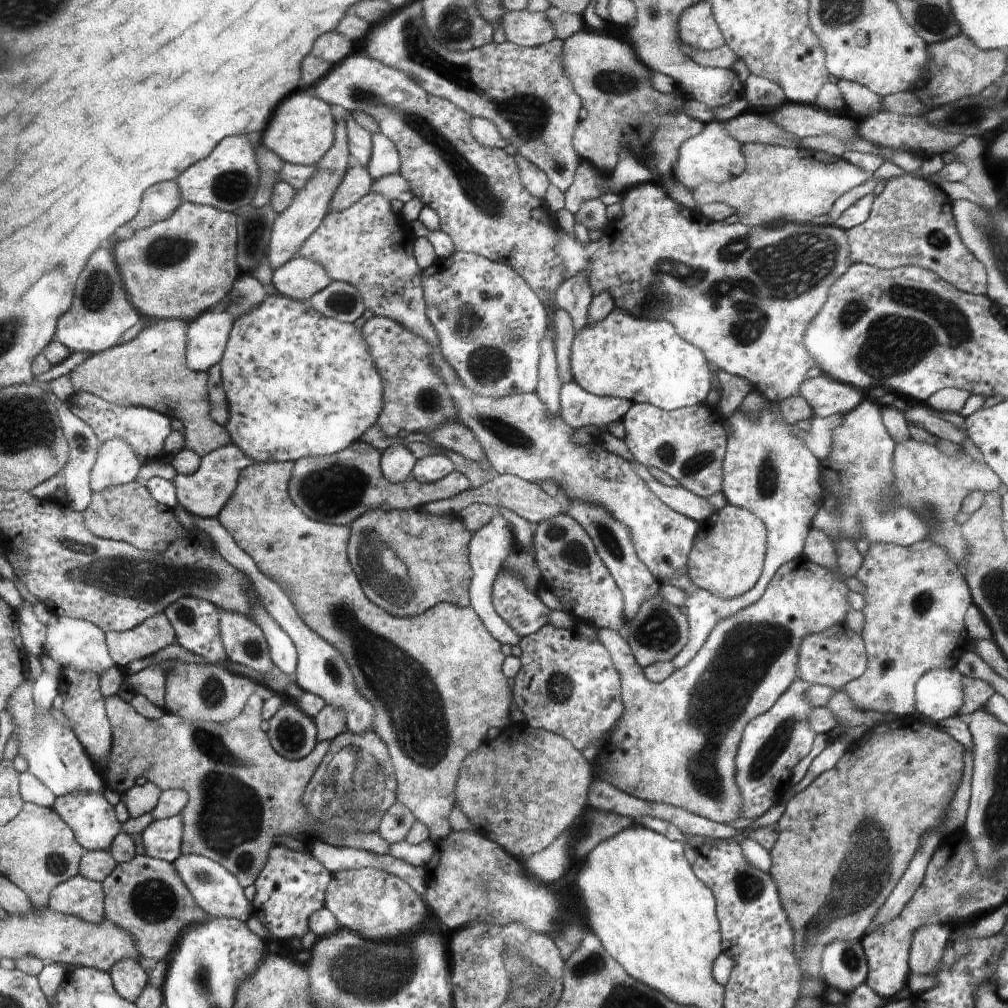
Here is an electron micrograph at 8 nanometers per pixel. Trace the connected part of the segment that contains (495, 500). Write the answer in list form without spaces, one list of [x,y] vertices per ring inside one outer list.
[[[496,474],[492,480],[485,482],[477,489],[470,488],[456,497],[427,503],[426,505],[428,510],[431,510],[431,513],[437,515],[450,513],[458,516],[461,510],[464,510],[464,508],[472,503],[487,504],[493,506],[496,510],[498,508],[508,508],[508,510],[516,512],[518,516],[522,516],[524,520],[528,520],[533,525],[533,528],[538,523],[550,520],[552,517],[565,512],[565,507],[562,503],[559,503],[554,497],[549,496],[540,487],[540,484],[525,481],[511,474]]]

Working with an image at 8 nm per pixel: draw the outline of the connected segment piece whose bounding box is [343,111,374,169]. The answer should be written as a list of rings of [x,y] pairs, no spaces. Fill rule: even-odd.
[[[347,111],[343,116],[345,122],[349,154],[351,161],[363,166],[365,169],[371,162],[371,154],[374,152],[372,132],[364,130],[363,126]]]

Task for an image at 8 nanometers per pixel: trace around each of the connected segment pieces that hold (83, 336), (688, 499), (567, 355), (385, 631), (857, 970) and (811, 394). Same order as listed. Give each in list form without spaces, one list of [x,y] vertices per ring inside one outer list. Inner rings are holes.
[[[104,248],[92,258],[80,277],[75,305],[60,319],[56,340],[68,345],[73,352],[103,353],[116,346],[120,338],[142,320],[142,315],[133,303],[116,254]]]
[[[634,466],[634,468],[651,487],[652,492],[669,507],[672,507],[672,510],[687,515],[689,519],[695,520],[699,524],[716,512],[715,506],[707,498],[698,496],[680,485],[677,487],[664,486],[664,483],[658,482],[651,475],[652,472],[644,466]]]
[[[555,309],[553,313],[556,329],[555,358],[557,360],[557,369],[561,378],[561,384],[564,384],[573,380],[571,350],[574,348],[575,331],[570,315],[566,311]]]
[[[260,462],[260,464],[251,464],[242,470],[240,482],[236,492],[226,508],[220,514],[219,519],[222,524],[234,535],[234,538],[240,542],[240,548],[250,554],[252,560],[257,564],[257,567],[266,576],[270,575],[278,578],[280,582],[289,586],[288,598],[295,606],[297,613],[301,619],[322,638],[326,639],[332,646],[335,646],[343,654],[350,666],[352,666],[353,677],[361,690],[370,702],[374,702],[376,706],[380,706],[380,730],[378,736],[384,742],[388,742],[388,746],[392,746],[392,762],[396,762],[396,778],[400,778],[398,782],[398,802],[408,807],[415,813],[415,818],[425,824],[429,828],[429,839],[434,842],[436,839],[443,839],[451,831],[449,825],[449,814],[455,808],[456,797],[455,788],[459,780],[458,770],[464,758],[468,758],[470,752],[478,749],[478,746],[487,740],[487,732],[490,728],[506,729],[511,725],[512,720],[509,717],[511,708],[514,706],[512,702],[512,693],[508,688],[508,680],[503,673],[502,662],[504,662],[504,654],[500,652],[500,641],[496,639],[482,619],[475,613],[475,610],[470,606],[458,606],[456,603],[440,603],[428,609],[426,613],[419,614],[413,617],[400,618],[393,614],[388,614],[383,607],[378,608],[368,597],[366,592],[362,592],[360,588],[359,577],[355,574],[354,568],[350,568],[350,559],[347,557],[347,542],[350,541],[351,527],[344,525],[331,525],[328,523],[318,522],[308,518],[299,509],[291,495],[288,494],[288,480],[292,472],[294,462]]]
[[[861,941],[832,942],[823,951],[824,980],[845,995],[852,993],[867,981],[870,966]]]
[[[823,373],[804,382],[801,397],[810,405],[813,415],[822,418],[834,413],[846,416],[864,400],[860,389]]]

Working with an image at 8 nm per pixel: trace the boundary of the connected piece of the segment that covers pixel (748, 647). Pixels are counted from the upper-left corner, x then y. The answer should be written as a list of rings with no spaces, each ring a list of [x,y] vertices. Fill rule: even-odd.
[[[850,537],[836,539],[834,548],[837,558],[835,571],[813,563],[806,553],[787,562],[775,574],[759,601],[719,620],[696,656],[661,683],[654,684],[647,679],[645,668],[637,662],[621,632],[597,629],[597,640],[610,651],[612,662],[622,676],[625,710],[611,738],[600,744],[600,754],[591,765],[594,780],[608,781],[637,799],[683,808],[717,823],[728,825],[742,817],[743,800],[735,781],[735,760],[744,727],[753,718],[770,710],[798,678],[804,638],[844,623],[852,610],[848,603],[850,585],[845,579],[855,578],[864,558]],[[602,767],[607,770],[604,775],[599,774]]]

